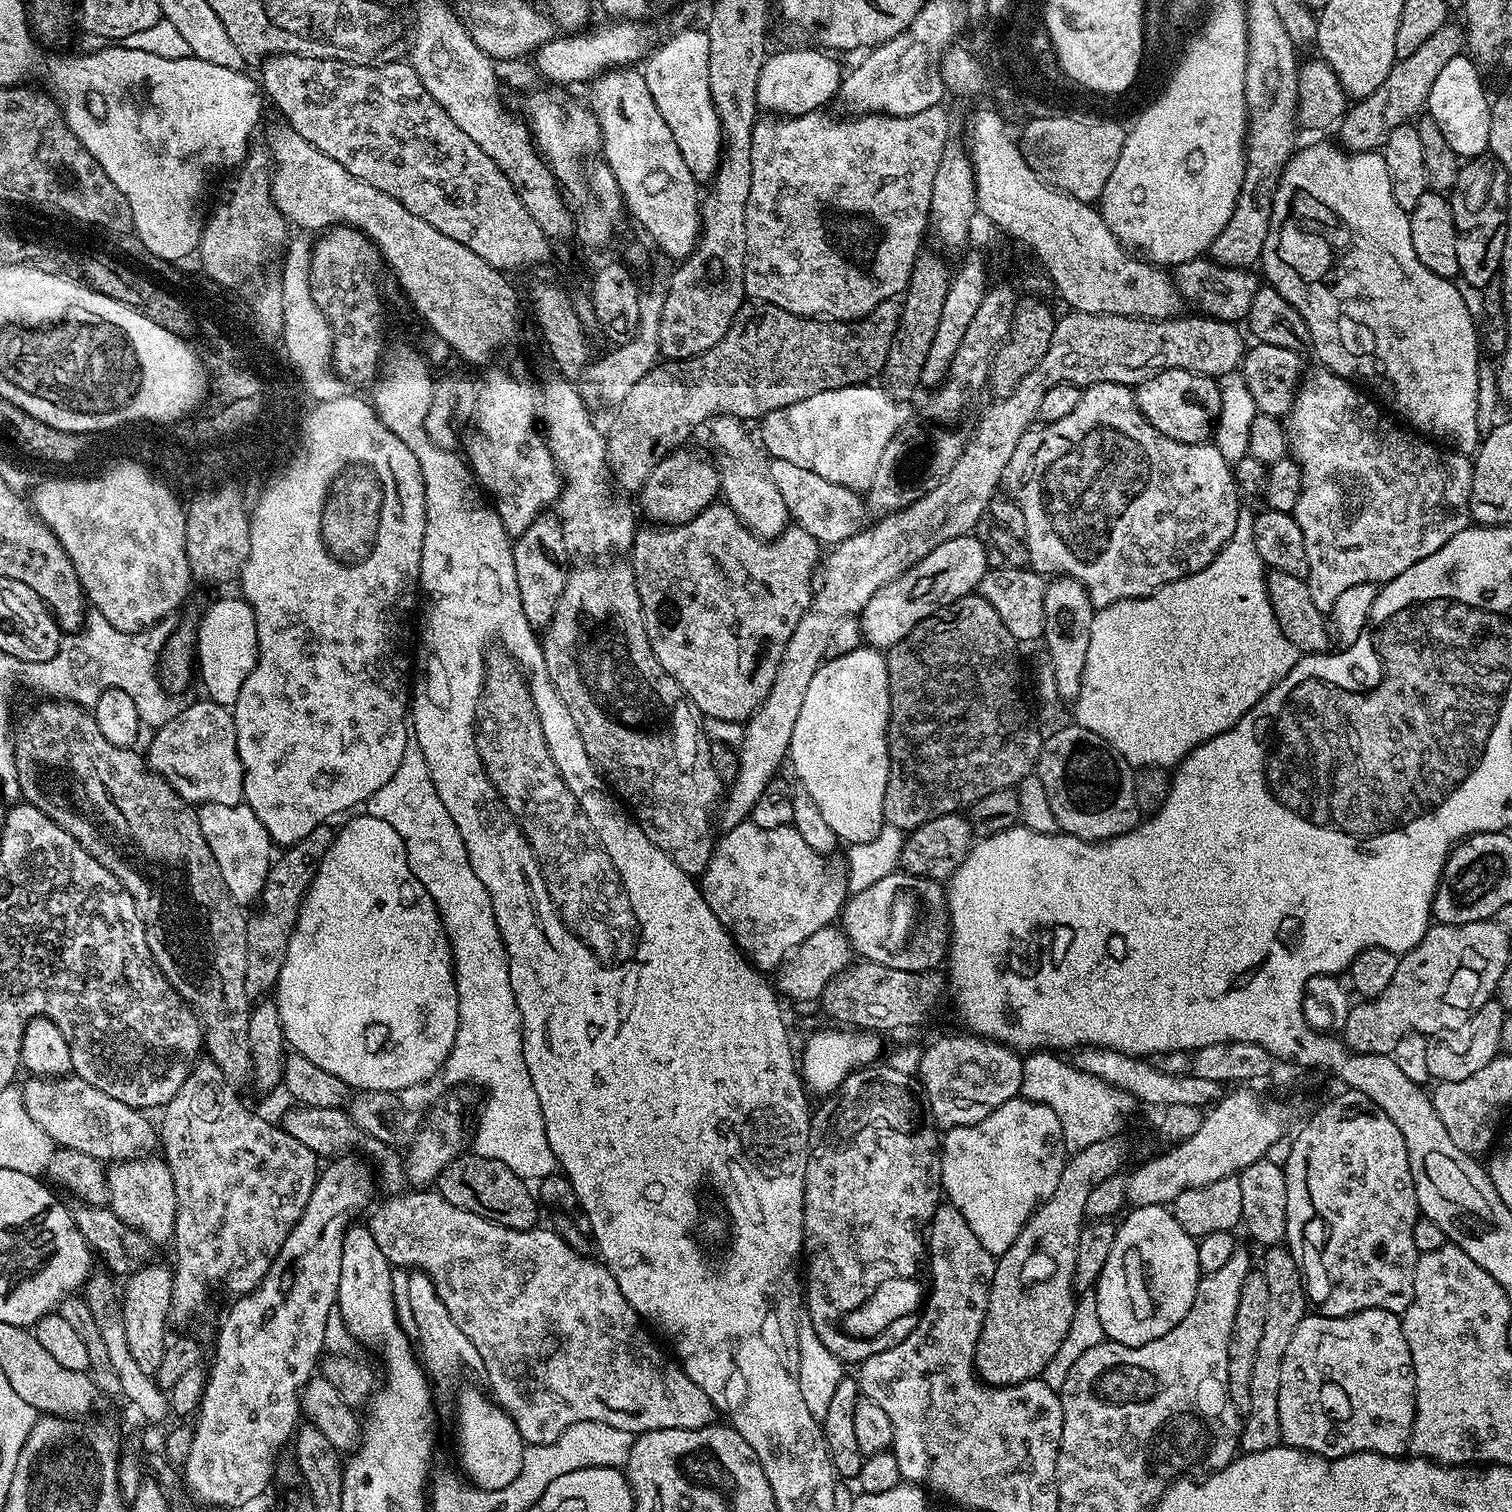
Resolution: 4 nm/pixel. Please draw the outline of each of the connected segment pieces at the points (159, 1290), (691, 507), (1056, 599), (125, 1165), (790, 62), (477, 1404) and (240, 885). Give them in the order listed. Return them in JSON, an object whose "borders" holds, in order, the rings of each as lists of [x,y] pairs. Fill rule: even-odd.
{"borders":[[[[149,1262],[142,1271],[127,1277],[122,1288],[122,1311],[124,1324],[128,1331],[128,1341],[134,1358],[138,1358],[141,1367],[154,1370],[162,1362],[170,1321],[168,1315],[172,1309],[172,1274],[173,1269],[164,1264]]],[[[673,450],[660,459],[658,466],[650,470],[650,478],[640,487],[639,511],[644,511],[653,525],[679,526],[690,522],[721,495],[719,467],[700,452],[684,451]]],[[[1058,576],[1047,581],[1042,645],[1048,651],[1046,663],[1054,670],[1056,695],[1061,701],[1074,702],[1082,690],[1082,674],[1086,670],[1086,650],[1090,650],[1090,626],[1093,619],[1090,594],[1082,582],[1069,576]]],[[[163,1158],[121,1160],[107,1169],[107,1207],[134,1230],[147,1238],[149,1244],[159,1246],[173,1239],[176,1230],[176,1195],[174,1178],[170,1178],[168,1163]]],[[[816,46],[788,48],[785,52],[765,55],[762,74],[758,74],[756,103],[765,113],[781,116],[801,116],[823,109],[840,91],[842,71],[835,55]]],[[[464,1386],[459,1389],[455,1397],[456,1444],[460,1447],[463,1475],[482,1490],[502,1490],[502,1486],[510,1486],[510,1482],[518,1478],[526,1445],[522,1434],[518,1434],[518,1426],[514,1426],[514,1422],[495,1400],[485,1393],[484,1396],[476,1388]]],[[[241,802],[234,806],[202,804],[196,817],[202,826],[202,838],[206,838],[206,846],[210,846],[210,854],[214,854],[218,870],[222,870],[222,882],[226,882],[230,898],[241,906],[254,904],[266,886],[267,874],[274,861],[272,839],[266,834],[262,822],[258,822],[258,814],[254,814],[248,804]]]]}

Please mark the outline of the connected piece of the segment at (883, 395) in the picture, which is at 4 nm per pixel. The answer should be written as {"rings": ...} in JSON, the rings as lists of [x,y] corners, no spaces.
{"rings":[[[866,383],[851,384],[838,390],[822,390],[818,394],[810,394],[810,398],[802,398],[766,414],[758,424],[758,440],[763,451],[773,460],[794,462],[794,466],[802,466],[802,470],[819,474],[826,478],[826,482],[834,482],[861,494],[867,493],[878,471],[878,458],[882,458],[882,450],[886,450],[886,442],[890,442],[897,430],[913,419],[907,403],[894,400],[887,391],[879,392],[872,387],[871,383]]]}

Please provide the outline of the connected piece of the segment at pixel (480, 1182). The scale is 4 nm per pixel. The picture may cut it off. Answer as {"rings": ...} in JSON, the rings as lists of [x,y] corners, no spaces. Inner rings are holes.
{"rings":[[[473,1152],[460,1154],[440,1171],[435,1182],[437,1192],[452,1206],[478,1214],[508,1229],[524,1230],[537,1227],[540,1206],[527,1181],[514,1174],[502,1162],[482,1158]]]}

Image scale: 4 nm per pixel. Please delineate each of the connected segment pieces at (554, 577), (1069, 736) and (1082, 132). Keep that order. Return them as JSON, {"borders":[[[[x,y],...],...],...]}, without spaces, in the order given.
{"borders":[[[[548,510],[530,522],[523,534],[515,537],[512,557],[514,574],[518,574],[518,598],[522,598],[522,614],[526,614],[526,622],[530,622],[532,628],[543,630],[554,618],[558,598],[562,598],[562,590],[567,586],[570,575],[570,568],[567,568],[570,553],[566,550],[566,538],[562,538],[559,515]]],[[[1075,722],[1069,724],[1069,728],[1058,729],[1049,740],[1047,737],[1041,743],[1040,757],[1037,758],[1034,769],[1034,775],[1046,790],[1046,798],[1050,798],[1050,810],[1054,810],[1060,831],[1093,842],[1126,834],[1142,819],[1142,809],[1134,794],[1136,772],[1126,762],[1126,758],[1122,758],[1122,754],[1115,752],[1105,740],[1098,738],[1098,734],[1081,728]]],[[[1085,114],[1050,115],[1037,120],[1029,120],[1023,125],[1024,133],[1018,136],[1020,152],[1024,160],[1044,181],[1060,192],[1070,194],[1079,200],[1099,201],[1106,190],[1106,182],[1110,182],[1110,174],[1114,174],[1114,165],[1118,162],[1118,154],[1122,154],[1125,125],[1116,120],[1103,120],[1100,116],[1084,116]]]]}

